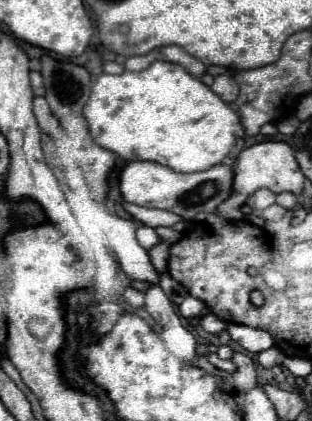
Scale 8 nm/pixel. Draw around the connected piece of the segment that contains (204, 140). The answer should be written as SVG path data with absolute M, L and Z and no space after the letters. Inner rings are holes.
M154 61L148 69L140 73L124 71L120 75L102 73L92 87L90 99L84 105L84 117L90 127L92 139L116 153L124 161L154 161L166 167L172 167L180 173L206 171L224 161L224 157L236 145L238 137L244 137L240 127L240 117L234 109L230 109L208 85L202 83L176 63Z

